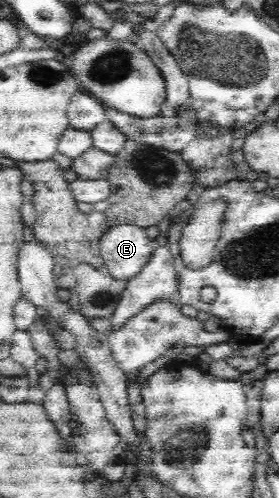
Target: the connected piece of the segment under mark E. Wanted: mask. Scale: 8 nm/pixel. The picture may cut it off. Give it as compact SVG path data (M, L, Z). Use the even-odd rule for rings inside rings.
M131 224L109 226L99 245L104 271L124 286L143 271L154 250L145 228Z

